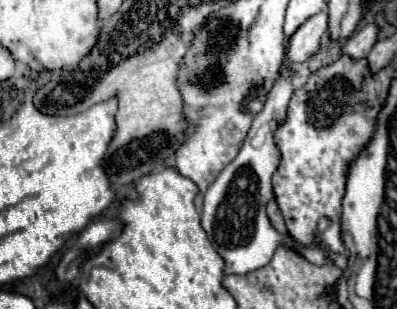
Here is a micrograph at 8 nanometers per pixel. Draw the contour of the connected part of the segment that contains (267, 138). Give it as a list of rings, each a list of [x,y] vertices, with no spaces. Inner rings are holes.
[[[283,66],[279,80],[267,94],[265,108],[255,116],[251,124],[243,148],[239,150],[235,160],[231,160],[221,170],[221,176],[217,176],[217,180],[205,192],[201,226],[207,232],[209,242],[213,244],[217,254],[225,260],[225,274],[253,272],[271,260],[279,244],[291,246],[291,238],[275,232],[265,214],[265,204],[273,198],[271,174],[277,170],[279,164],[279,150],[273,142],[273,130],[279,122],[285,120],[287,104],[293,94],[291,78],[291,72]]]

